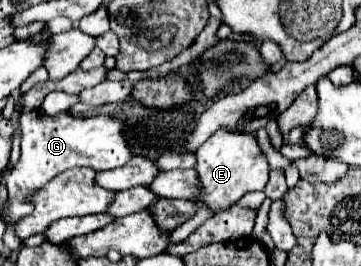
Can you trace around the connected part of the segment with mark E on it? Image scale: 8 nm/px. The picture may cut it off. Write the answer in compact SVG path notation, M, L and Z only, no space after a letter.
M221 129L209 141L205 141L201 149L195 151L195 157L197 157L195 171L199 175L199 187L201 187L201 193L195 203L199 207L209 207L213 215L231 209L245 193L263 191L263 187L267 185L269 165L255 141L255 135L229 133Z

